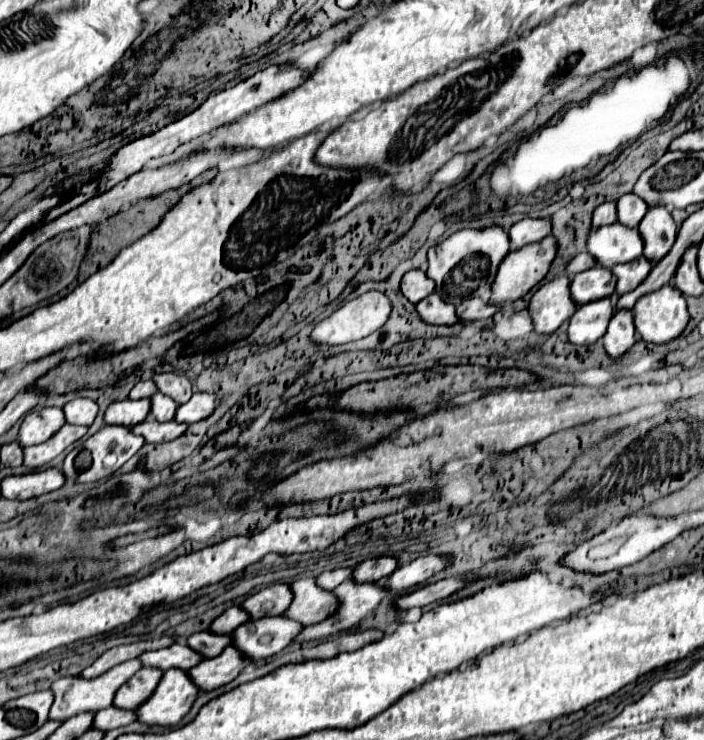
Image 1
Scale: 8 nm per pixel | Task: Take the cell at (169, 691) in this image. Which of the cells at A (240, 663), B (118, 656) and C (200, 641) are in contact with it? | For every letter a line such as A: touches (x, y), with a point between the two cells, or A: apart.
A: touches (193, 681)
B: apart
C: apart

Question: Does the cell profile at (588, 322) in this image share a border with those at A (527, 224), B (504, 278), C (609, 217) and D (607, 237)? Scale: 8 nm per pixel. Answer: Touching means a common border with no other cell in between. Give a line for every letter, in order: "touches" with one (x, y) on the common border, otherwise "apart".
A: apart
B: apart
C: apart
D: apart

